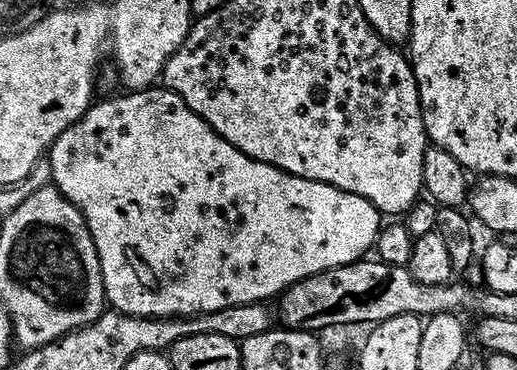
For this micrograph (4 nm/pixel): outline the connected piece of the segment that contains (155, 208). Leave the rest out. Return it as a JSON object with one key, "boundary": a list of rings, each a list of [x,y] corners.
{"boundary":[[[149,90],[142,92],[132,97],[130,100],[112,100],[109,104],[100,104],[101,102],[93,103],[92,109],[82,119],[80,123],[74,125],[69,132],[62,134],[56,140],[56,144],[53,146],[50,153],[50,161],[52,160],[52,180],[51,183],[57,188],[57,190],[66,197],[69,202],[80,211],[82,217],[83,227],[86,229],[87,235],[91,236],[94,246],[96,247],[96,253],[100,259],[100,269],[102,270],[102,278],[104,279],[104,295],[107,303],[111,305],[115,311],[119,312],[122,316],[138,316],[141,320],[170,320],[173,318],[199,318],[202,316],[209,316],[215,312],[224,312],[228,308],[244,308],[248,304],[264,304],[269,302],[268,300],[275,301],[277,298],[284,295],[289,288],[292,288],[300,280],[305,280],[311,276],[320,276],[324,271],[332,271],[335,268],[346,267],[348,264],[353,264],[359,261],[361,258],[367,257],[370,250],[377,247],[377,240],[380,237],[382,231],[382,214],[376,208],[376,205],[371,204],[366,198],[358,198],[354,194],[349,192],[339,192],[334,186],[329,184],[323,184],[322,182],[314,182],[313,180],[303,180],[297,176],[291,176],[288,172],[278,170],[274,166],[269,164],[263,164],[257,160],[250,159],[246,154],[242,154],[242,150],[238,150],[228,140],[224,140],[220,135],[211,128],[189,106],[186,101],[171,90],[163,90],[164,92],[156,93],[156,90]]]}

